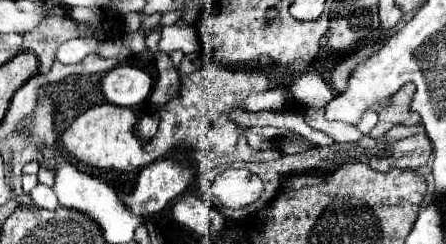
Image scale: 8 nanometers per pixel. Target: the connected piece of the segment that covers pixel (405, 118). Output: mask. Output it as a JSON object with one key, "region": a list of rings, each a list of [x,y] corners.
{"region":[[[405,84],[399,92],[393,94],[391,102],[385,104],[379,110],[379,122],[377,126],[369,132],[371,138],[381,138],[385,136],[387,130],[395,126],[395,124],[402,124],[412,126],[419,124],[421,118],[419,114],[411,110],[411,100],[415,94],[415,86],[413,84]]]}

